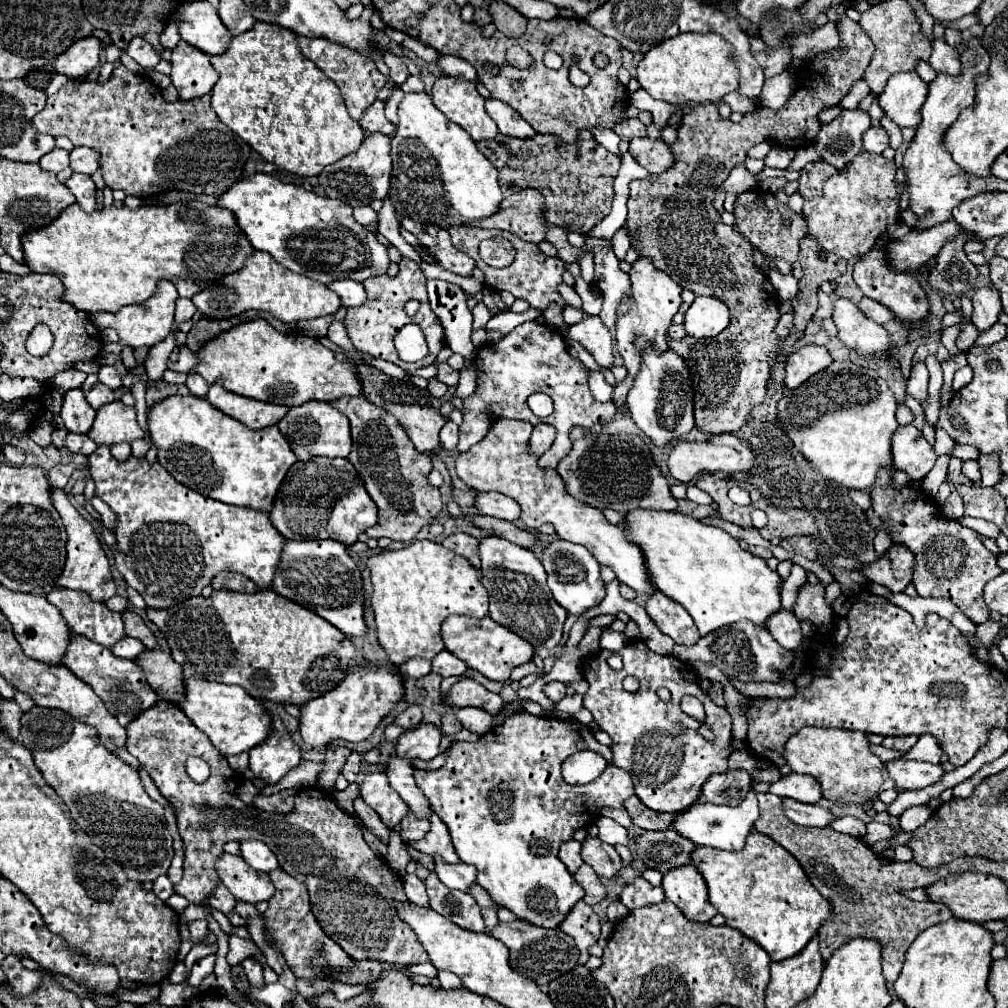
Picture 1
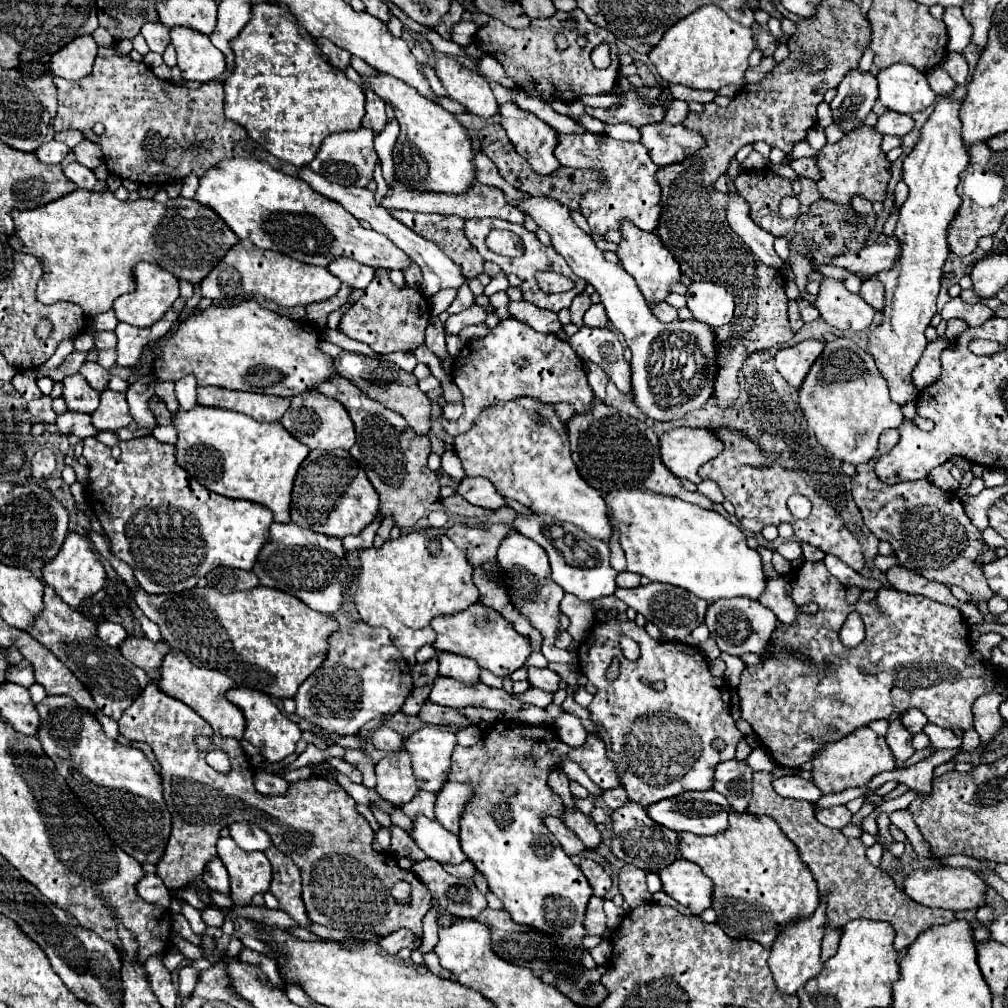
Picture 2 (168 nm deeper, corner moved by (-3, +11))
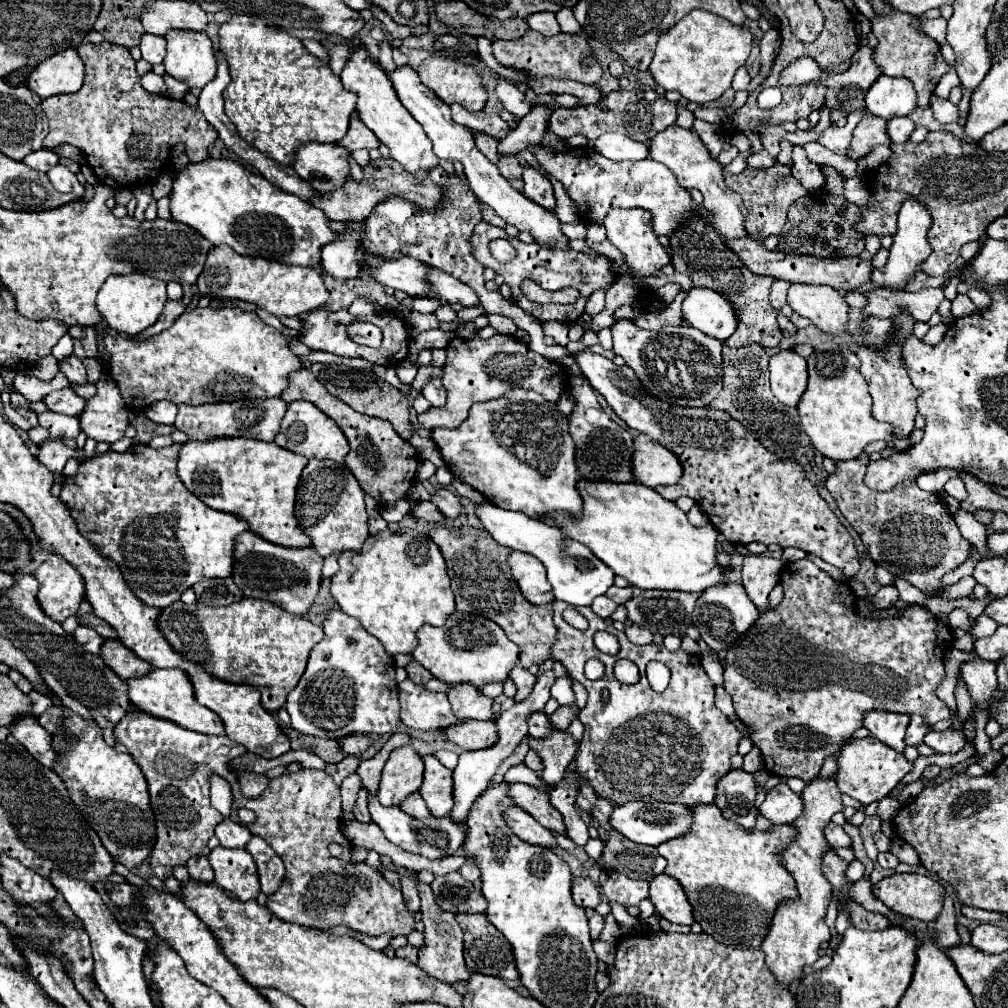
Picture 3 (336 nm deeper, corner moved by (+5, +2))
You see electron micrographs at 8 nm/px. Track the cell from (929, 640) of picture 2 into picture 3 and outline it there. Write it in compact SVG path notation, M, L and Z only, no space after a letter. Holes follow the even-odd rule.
M808 559L786 563L786 567L780 573L780 585L784 587L784 599L782 599L782 603L776 609L772 609L768 613L762 613L756 619L756 623L740 639L736 639L736 643L732 643L732 647L728 647L726 657L724 657L724 689L730 693L730 697L734 701L736 715L744 723L748 723L752 727L752 741L762 751L762 761L764 761L766 771L770 771L772 775L778 775L778 777L800 777L802 781L810 783L812 779L818 777L824 759L828 755L834 755L840 749L840 743L848 741L852 737L852 733L858 727L862 727L864 713L866 711L872 711L872 709L894 711L894 713L908 713L908 715L918 713L918 715L926 717L926 721L930 725L934 725L934 723L950 717L950 709L946 707L944 701L940 701L936 697L936 689L938 689L938 685L944 679L944 653L952 645L952 631L938 617L934 617L932 613L928 613L922 607L908 605L904 609L904 615L902 617L892 617L892 619L866 619L866 617L862 617L858 613L856 595L852 593L850 585L846 581L832 579L830 575L826 575L822 569L818 569Z

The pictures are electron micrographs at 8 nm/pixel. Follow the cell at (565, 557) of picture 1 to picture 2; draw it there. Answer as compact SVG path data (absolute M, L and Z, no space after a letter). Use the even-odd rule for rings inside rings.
M518 516L514 524L520 534L532 538L546 550L552 568L552 580L558 586L562 586L568 594L574 594L580 600L596 600L600 596L614 594L618 572L608 562L610 550L606 542L594 540L582 530L578 530L576 526L570 526L568 522L560 522L548 516L530 516L530 518Z

